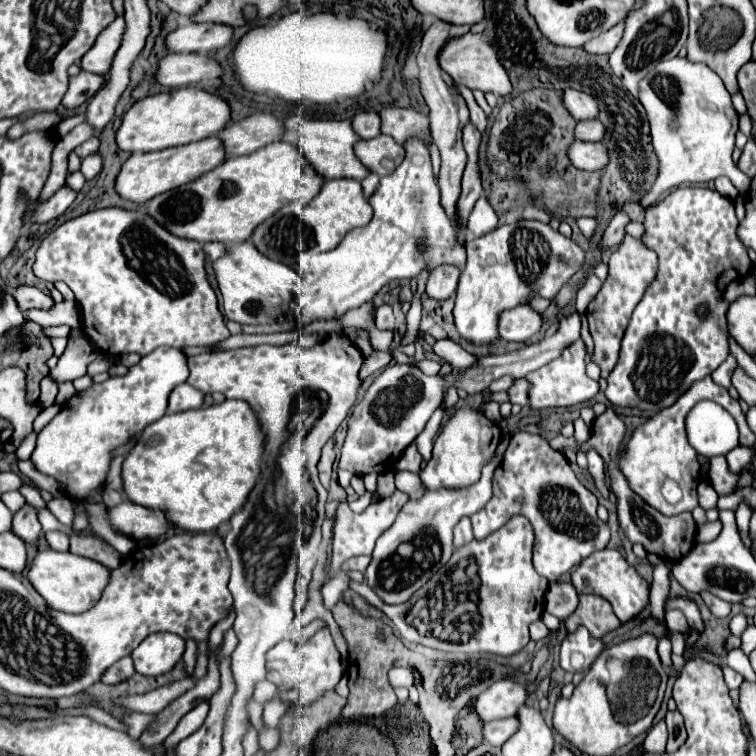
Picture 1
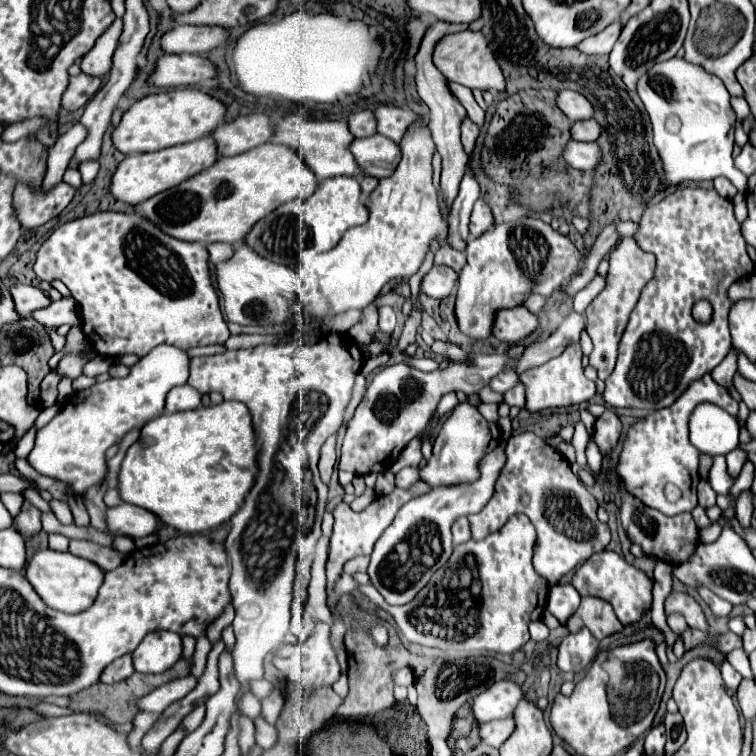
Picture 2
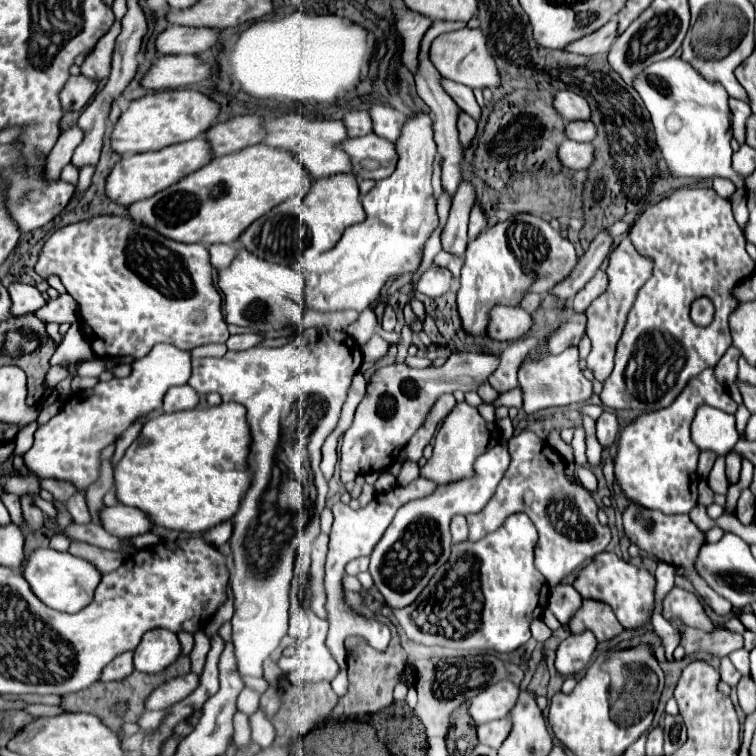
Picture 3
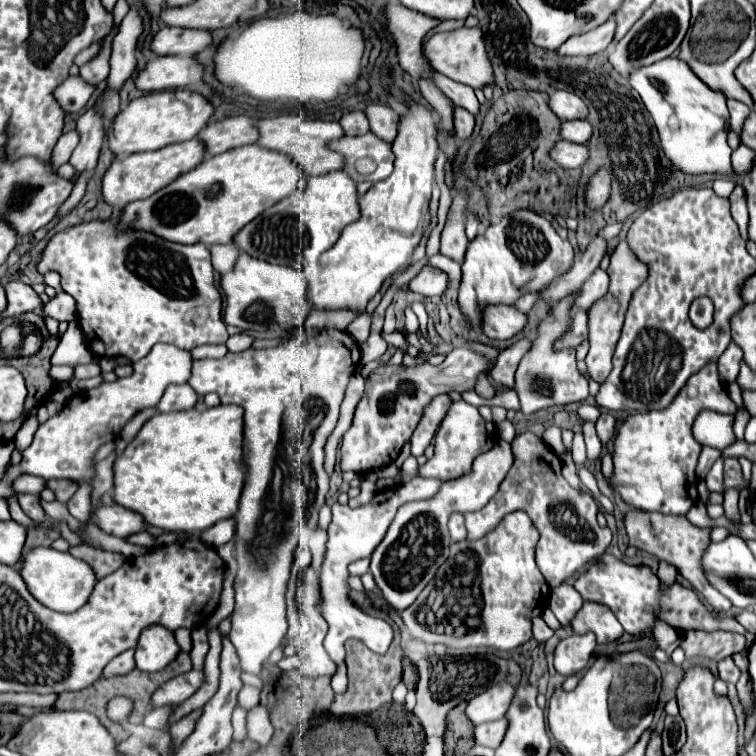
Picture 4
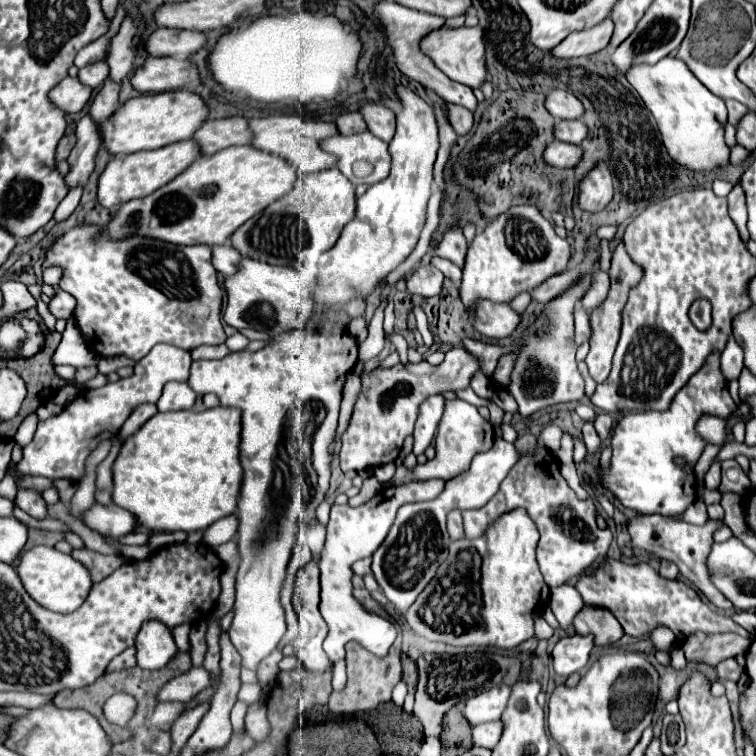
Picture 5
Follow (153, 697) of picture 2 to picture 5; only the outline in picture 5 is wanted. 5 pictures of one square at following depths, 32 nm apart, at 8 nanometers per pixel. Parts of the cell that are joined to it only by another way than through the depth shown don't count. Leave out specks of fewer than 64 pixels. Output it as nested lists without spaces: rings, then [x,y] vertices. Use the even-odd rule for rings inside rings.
[[[202,666],[200,668],[190,668],[188,672],[184,672],[184,674],[172,678],[170,682],[166,682],[162,686],[162,690],[158,692],[156,700],[158,702],[188,702],[200,690],[204,690],[204,686],[210,686],[210,684],[212,684],[212,680]]]

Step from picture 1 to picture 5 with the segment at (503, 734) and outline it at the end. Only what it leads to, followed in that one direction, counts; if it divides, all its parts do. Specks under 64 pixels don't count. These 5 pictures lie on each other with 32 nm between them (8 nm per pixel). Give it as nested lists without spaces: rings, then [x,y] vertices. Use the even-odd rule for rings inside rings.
[[[498,720],[498,722],[484,722],[484,724],[474,726],[474,738],[472,738],[472,740],[474,740],[474,744],[478,744],[478,746],[494,748],[494,746],[500,742],[502,730],[504,730],[502,720]]]

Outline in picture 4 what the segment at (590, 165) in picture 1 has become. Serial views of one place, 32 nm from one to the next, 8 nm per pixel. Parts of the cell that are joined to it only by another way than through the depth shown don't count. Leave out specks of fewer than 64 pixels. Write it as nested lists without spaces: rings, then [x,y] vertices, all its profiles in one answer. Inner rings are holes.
[[[560,140],[560,144],[556,144],[556,148],[552,148],[552,158],[562,168],[582,168],[588,162],[588,152],[590,150],[586,144]]]

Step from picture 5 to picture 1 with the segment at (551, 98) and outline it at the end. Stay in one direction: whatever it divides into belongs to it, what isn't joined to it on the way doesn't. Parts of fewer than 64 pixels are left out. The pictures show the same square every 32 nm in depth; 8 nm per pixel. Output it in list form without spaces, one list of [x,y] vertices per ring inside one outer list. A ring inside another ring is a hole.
[[[566,90],[564,92],[564,104],[568,104],[568,112],[576,116],[576,120],[588,120],[596,118],[600,112],[598,100],[592,94],[586,94],[582,90]]]

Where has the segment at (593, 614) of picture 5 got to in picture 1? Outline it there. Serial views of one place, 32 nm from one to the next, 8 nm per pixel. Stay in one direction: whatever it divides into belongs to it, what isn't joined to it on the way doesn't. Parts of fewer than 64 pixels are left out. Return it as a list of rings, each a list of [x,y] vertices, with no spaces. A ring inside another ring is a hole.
[[[580,594],[580,604],[564,620],[564,626],[568,632],[574,632],[576,626],[580,624],[586,626],[594,638],[602,638],[610,630],[616,630],[620,626],[620,620],[612,612],[612,606],[608,604],[608,600],[596,594]]]

